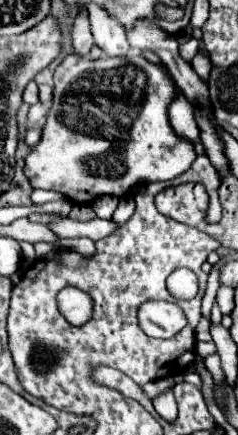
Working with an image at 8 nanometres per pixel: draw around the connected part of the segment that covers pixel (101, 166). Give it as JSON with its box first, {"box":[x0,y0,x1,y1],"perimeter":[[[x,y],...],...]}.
{"box":[25,54,197,204],"perimeter":[[[69,54],[55,68],[53,108],[47,116],[41,142],[25,158],[25,176],[33,188],[57,190],[77,204],[91,204],[97,196],[125,196],[135,186],[147,182],[173,180],[183,174],[197,158],[193,142],[177,136],[169,122],[169,104],[179,94],[169,70],[163,64],[151,64],[145,56],[123,58],[79,58]]]}

